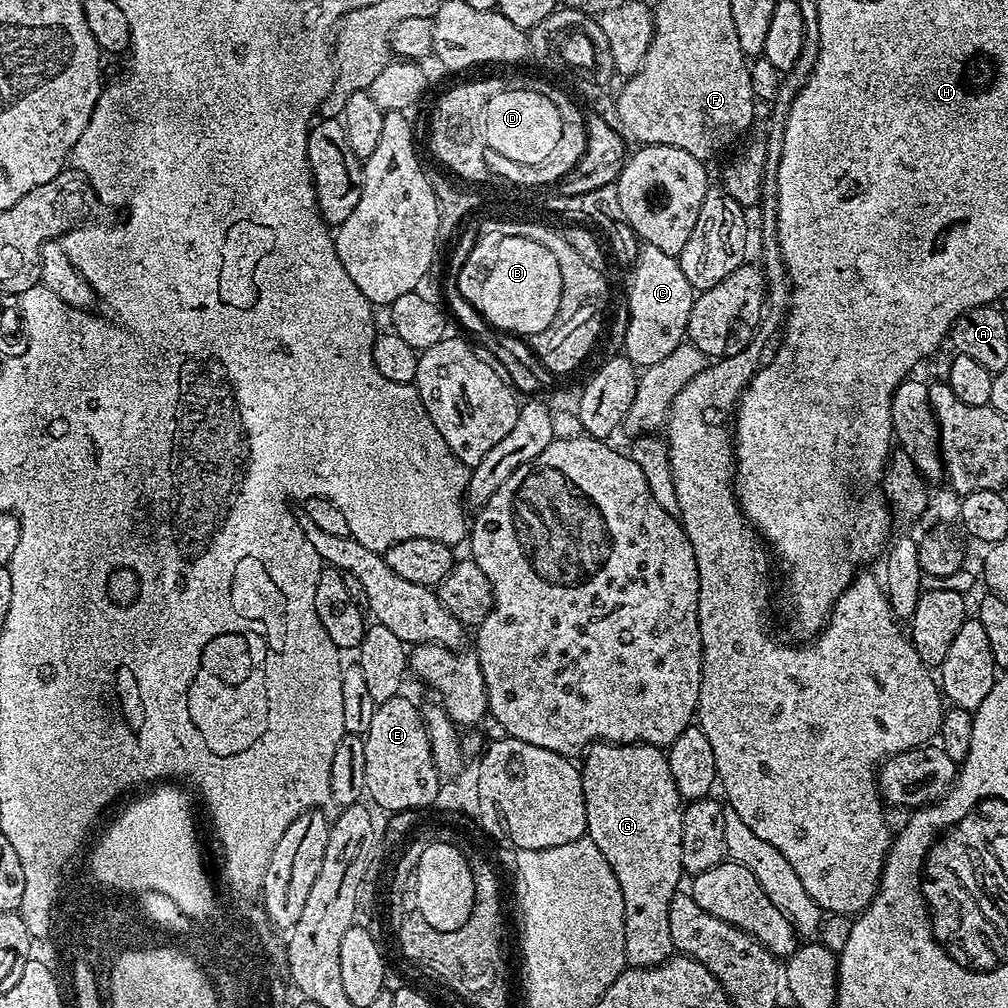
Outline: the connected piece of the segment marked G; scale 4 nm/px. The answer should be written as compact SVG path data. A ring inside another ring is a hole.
M596 742L593 743L592 747L587 749L583 753L582 767L580 768L582 790L585 794L585 808L586 808L586 822L587 826L587 839L594 842L594 846L598 846L598 850L602 850L602 858L606 858L606 862L610 862L610 870L618 878L618 886L622 890L622 902L624 903L624 958L627 967L630 968L657 968L659 964L664 964L669 958L674 954L674 949L672 947L672 939L670 938L670 902L678 894L678 889L676 888L680 884L680 876L685 875L684 867L682 866L682 830L684 829L684 809L686 807L685 801L678 794L678 786L674 782L674 774L670 774L670 766L668 765L668 758L665 749L656 748L653 744L610 744L607 742Z

